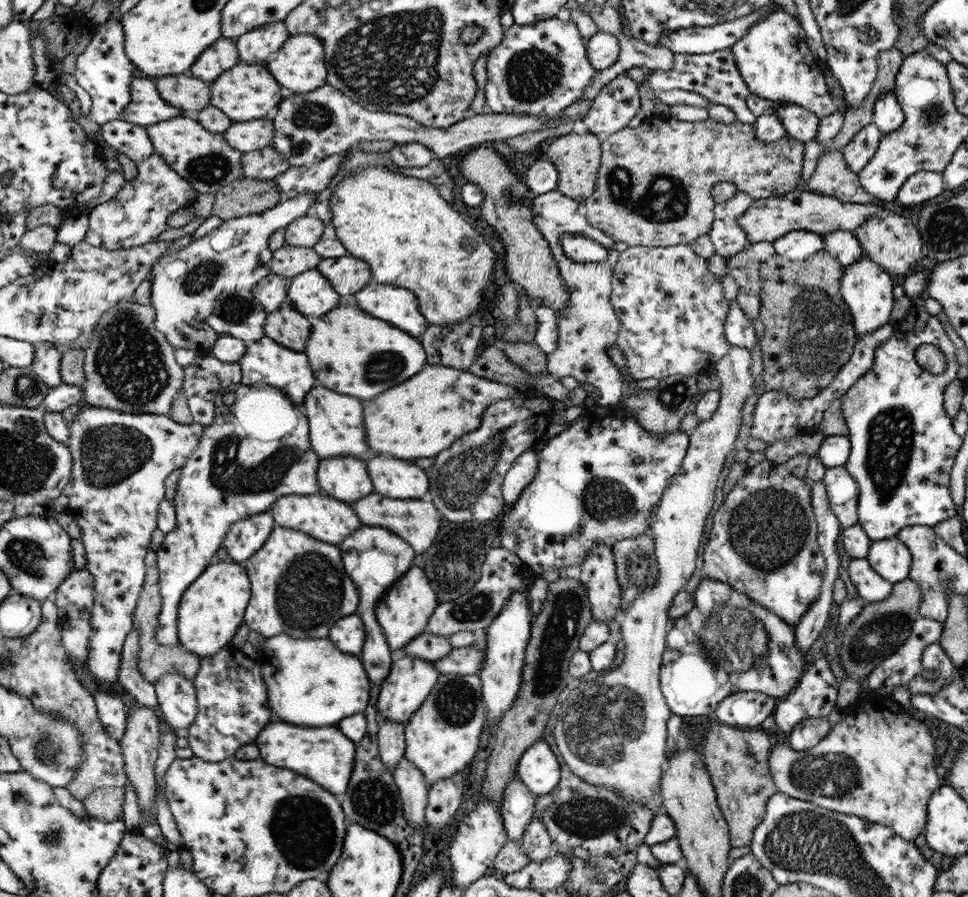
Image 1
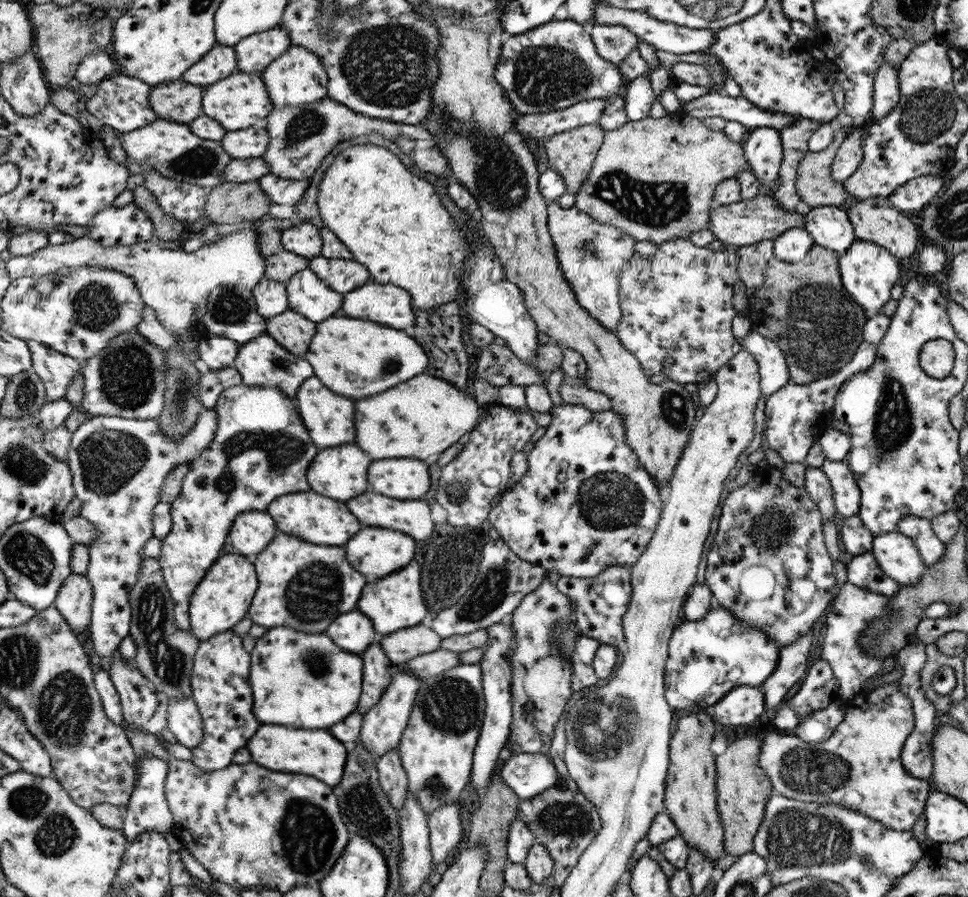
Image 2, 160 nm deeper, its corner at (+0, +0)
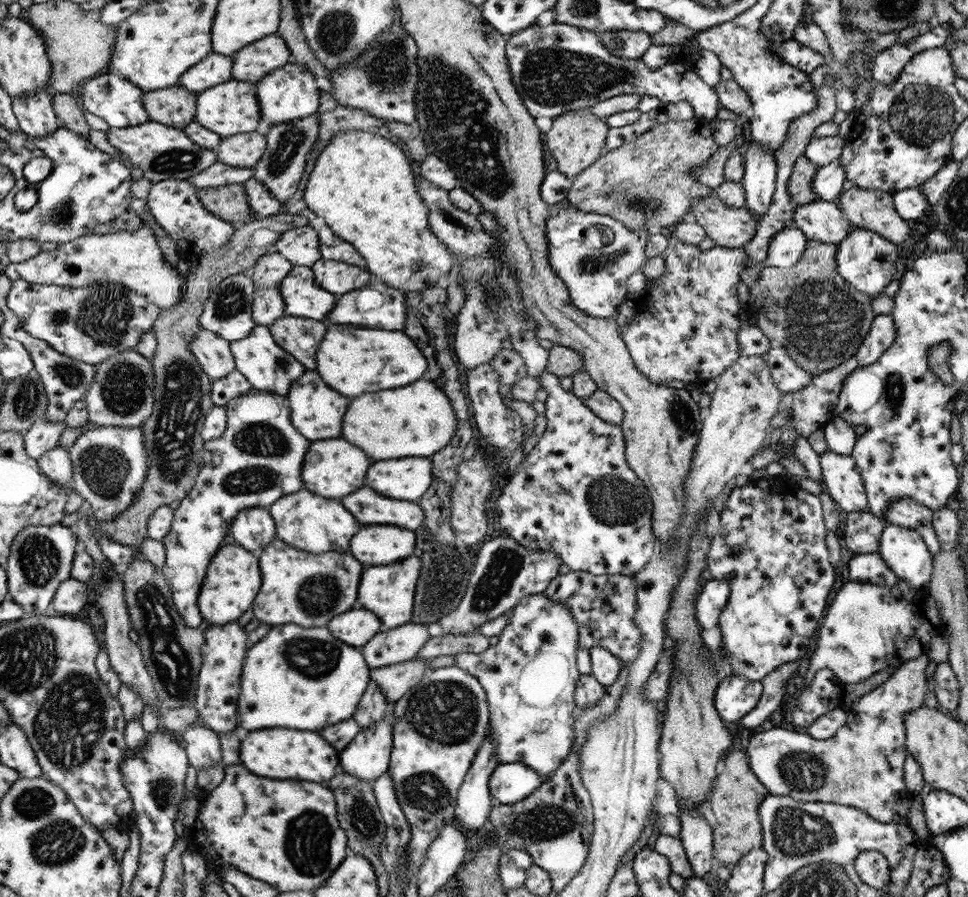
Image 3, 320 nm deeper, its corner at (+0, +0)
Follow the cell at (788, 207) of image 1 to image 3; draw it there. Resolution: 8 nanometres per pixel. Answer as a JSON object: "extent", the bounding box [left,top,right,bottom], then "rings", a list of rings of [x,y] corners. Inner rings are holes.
{"extent":[691,195,760,249],"rings":[[[714,195],[696,202],[691,212],[715,246],[727,249],[745,247],[760,224],[757,214],[751,214],[745,207],[729,207]]]}

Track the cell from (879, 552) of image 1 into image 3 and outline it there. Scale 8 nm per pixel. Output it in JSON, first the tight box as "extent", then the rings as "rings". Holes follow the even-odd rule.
{"extent":[878,524,933,589],"rings":[[[887,524],[879,539],[878,554],[899,580],[907,582],[913,589],[928,588],[933,557],[918,532]]]}

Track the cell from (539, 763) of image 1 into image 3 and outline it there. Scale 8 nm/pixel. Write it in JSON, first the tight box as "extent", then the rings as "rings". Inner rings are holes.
{"extent":[490,762,544,805],"rings":[[[516,762],[499,764],[490,778],[490,794],[500,805],[512,805],[526,798],[544,782],[533,768]]]}

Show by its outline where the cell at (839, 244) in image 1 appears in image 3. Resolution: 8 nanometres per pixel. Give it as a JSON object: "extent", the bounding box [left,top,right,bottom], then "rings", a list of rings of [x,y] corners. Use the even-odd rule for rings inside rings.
{"extent":[793,201,853,244],"rings":[[[814,201],[797,205],[793,212],[794,227],[808,238],[823,243],[840,244],[853,229],[836,202]]]}

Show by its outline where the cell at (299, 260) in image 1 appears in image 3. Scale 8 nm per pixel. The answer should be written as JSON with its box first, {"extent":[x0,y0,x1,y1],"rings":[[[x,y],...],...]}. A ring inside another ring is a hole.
{"extent":[249,250,293,288],"rings":[[[271,250],[261,256],[250,270],[249,275],[256,288],[277,287],[286,278],[293,264],[280,253]]]}

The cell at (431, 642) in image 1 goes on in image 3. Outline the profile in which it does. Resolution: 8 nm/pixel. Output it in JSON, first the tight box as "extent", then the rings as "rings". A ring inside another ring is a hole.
{"extent":[361,622,430,669],"rings":[[[410,622],[393,629],[382,629],[361,650],[370,669],[397,665],[414,659],[430,637],[427,625]]]}

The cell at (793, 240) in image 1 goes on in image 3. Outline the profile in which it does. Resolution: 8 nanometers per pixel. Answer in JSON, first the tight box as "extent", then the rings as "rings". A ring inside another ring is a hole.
{"extent":[764,228,807,268],"rings":[[[783,228],[770,239],[764,263],[778,268],[794,266],[806,250],[807,242],[807,236],[800,229]]]}

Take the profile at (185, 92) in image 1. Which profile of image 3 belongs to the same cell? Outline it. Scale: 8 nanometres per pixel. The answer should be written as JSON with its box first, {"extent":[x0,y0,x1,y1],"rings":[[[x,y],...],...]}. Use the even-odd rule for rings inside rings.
{"extent":[144,85,196,129],"rings":[[[179,85],[144,92],[144,105],[149,120],[168,127],[184,129],[195,120],[196,93]]]}

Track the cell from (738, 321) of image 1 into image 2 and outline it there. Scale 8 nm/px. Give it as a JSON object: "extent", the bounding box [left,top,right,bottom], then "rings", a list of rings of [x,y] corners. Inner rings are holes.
{"extent":[738,330,791,398],"rings":[[[754,330],[738,342],[741,342],[742,349],[754,356],[759,365],[760,390],[764,397],[767,398],[791,382],[782,349],[772,340]]]}

